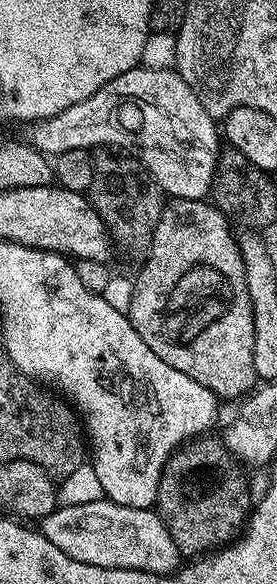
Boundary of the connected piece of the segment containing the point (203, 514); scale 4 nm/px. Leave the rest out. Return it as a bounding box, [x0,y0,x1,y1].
[155,435,255,559]

